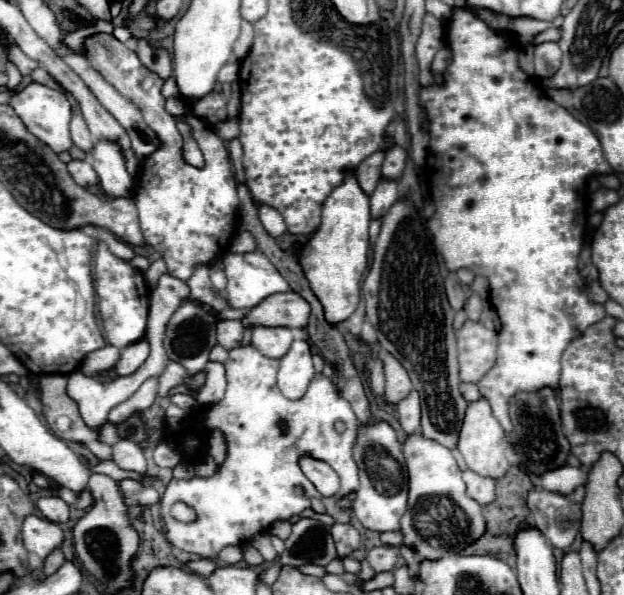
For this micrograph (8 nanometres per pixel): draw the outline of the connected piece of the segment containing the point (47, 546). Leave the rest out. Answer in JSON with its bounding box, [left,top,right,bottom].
[22,514,64,558]

